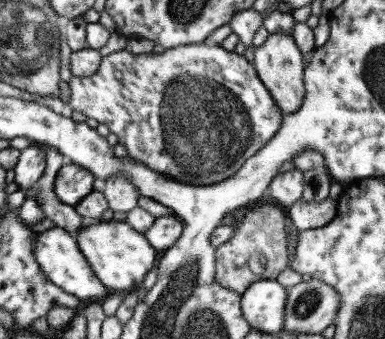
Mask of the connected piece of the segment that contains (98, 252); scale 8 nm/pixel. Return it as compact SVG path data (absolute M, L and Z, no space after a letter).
M109 220L109 222L89 221L76 239L80 243L81 252L88 257L96 275L101 282L114 292L126 293L139 290L147 274L157 266L159 252L149 242L146 233L139 232L127 221Z

